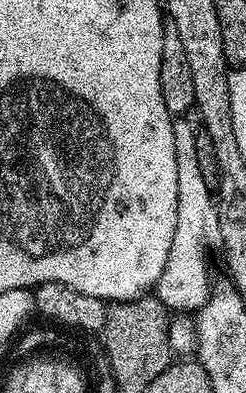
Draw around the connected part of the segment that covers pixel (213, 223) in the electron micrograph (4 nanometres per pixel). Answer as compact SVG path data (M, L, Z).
M180 115L172 121L178 168L177 226L174 227L173 242L166 255L166 265L154 290L155 296L167 310L176 313L197 312L208 301L212 278L210 279L207 250L219 246L221 233L215 198L209 181L206 181L198 153L196 131L188 119Z

